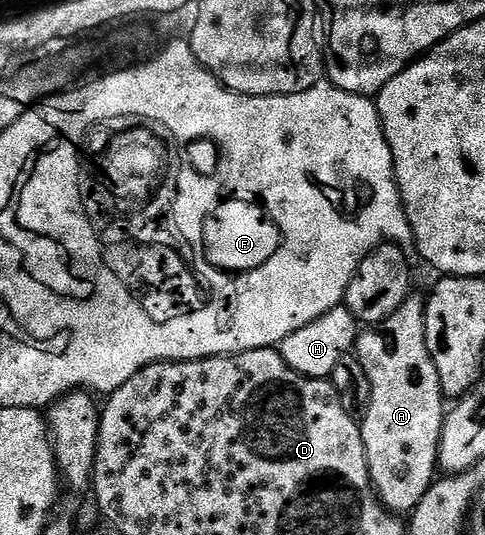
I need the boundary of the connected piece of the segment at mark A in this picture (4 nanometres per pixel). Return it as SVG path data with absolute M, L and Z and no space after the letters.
M412 296L405 300L385 321L374 328L367 328L357 339L357 357L369 376L369 408L361 420L365 456L369 464L369 476L375 486L379 501L388 510L400 515L410 515L415 506L429 492L437 478L439 465L439 441L445 417L445 395L443 385L437 376L437 368L431 359L429 344L425 340L426 301Z

